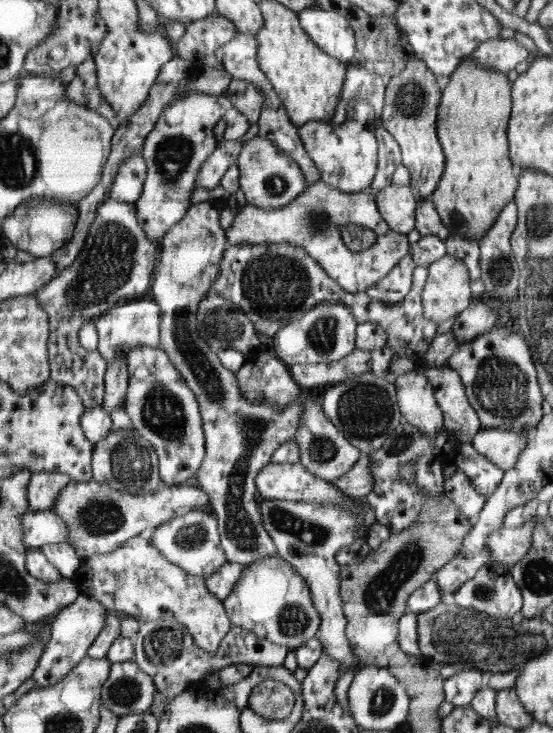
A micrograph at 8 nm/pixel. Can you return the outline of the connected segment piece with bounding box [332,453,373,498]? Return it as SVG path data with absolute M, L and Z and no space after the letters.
M362 453L354 467L332 485L348 496L364 498L373 488L373 477L371 475L370 456Z

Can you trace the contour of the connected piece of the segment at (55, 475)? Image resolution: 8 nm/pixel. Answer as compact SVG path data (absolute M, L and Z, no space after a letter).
M58 472L31 473L28 489L30 508L36 511L50 511L52 504L56 504L60 488L64 488L68 481L66 474Z

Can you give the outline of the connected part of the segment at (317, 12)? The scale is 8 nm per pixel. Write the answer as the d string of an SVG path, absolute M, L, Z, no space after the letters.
M314 5L298 12L298 20L314 44L343 63L350 63L350 58L356 54L355 32L347 17L336 10Z

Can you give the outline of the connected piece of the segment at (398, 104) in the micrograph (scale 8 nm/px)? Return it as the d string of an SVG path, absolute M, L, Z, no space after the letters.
M416 56L406 62L402 72L392 76L384 90L382 126L395 138L401 148L401 163L408 168L411 187L423 198L437 190L438 180L445 172L445 152L436 136L436 114L442 92L432 70Z

